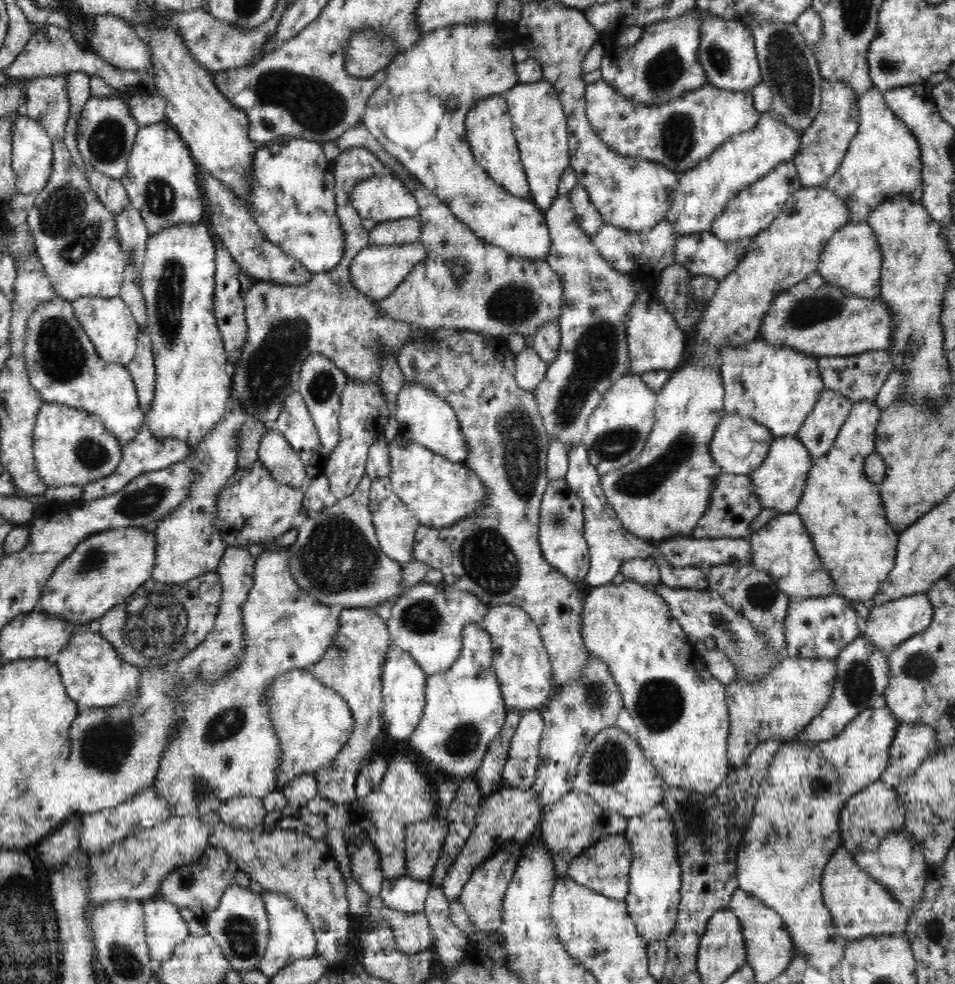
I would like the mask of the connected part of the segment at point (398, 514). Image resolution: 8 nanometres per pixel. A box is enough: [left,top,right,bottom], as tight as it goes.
[369,476,420,565]

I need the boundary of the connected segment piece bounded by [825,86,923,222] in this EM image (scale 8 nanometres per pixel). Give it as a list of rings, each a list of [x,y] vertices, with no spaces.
[[[873,86],[869,91],[860,95],[859,130],[857,136],[849,145],[838,172],[825,185],[832,192],[845,198],[849,206],[849,212],[851,212],[850,222],[858,222],[866,221],[870,210],[874,210],[890,194],[896,194],[896,192],[912,193],[913,190],[916,190],[922,184],[922,178],[921,150],[916,135],[908,129],[906,122],[902,122],[900,118],[896,117],[894,111],[888,107],[884,95]]]

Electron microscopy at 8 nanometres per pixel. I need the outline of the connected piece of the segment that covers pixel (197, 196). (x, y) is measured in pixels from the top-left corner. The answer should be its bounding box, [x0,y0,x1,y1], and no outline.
[121,121,205,235]

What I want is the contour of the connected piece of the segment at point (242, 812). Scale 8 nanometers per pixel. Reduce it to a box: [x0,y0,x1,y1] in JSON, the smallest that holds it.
[217,795,266,830]

